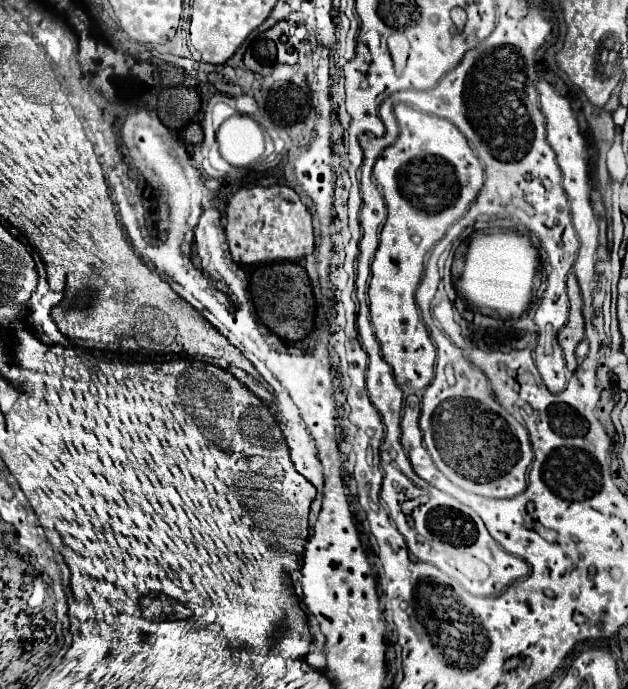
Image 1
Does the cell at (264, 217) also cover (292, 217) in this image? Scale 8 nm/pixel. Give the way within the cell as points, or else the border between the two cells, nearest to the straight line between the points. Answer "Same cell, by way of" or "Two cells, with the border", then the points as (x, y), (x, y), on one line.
Same cell, by way of (278, 216)

